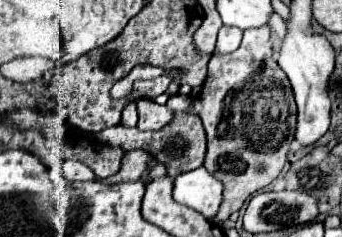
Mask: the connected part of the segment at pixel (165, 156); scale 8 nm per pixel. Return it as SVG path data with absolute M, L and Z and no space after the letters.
M175 94L169 98L167 106L175 110L175 120L171 124L167 124L165 128L157 130L157 132L143 132L139 128L127 128L123 124L119 126L113 126L109 130L103 130L99 132L95 138L101 140L101 142L107 142L107 144L113 144L113 146L121 146L123 150L145 150L149 152L153 158L157 158L167 174L171 178L177 178L179 174L183 172L189 172L193 168L199 168L203 166L203 158L205 158L205 150L207 150L207 144L205 144L205 130L203 130L203 124L197 116L191 116L187 114L187 106L191 104L191 96L183 96L183 94Z

